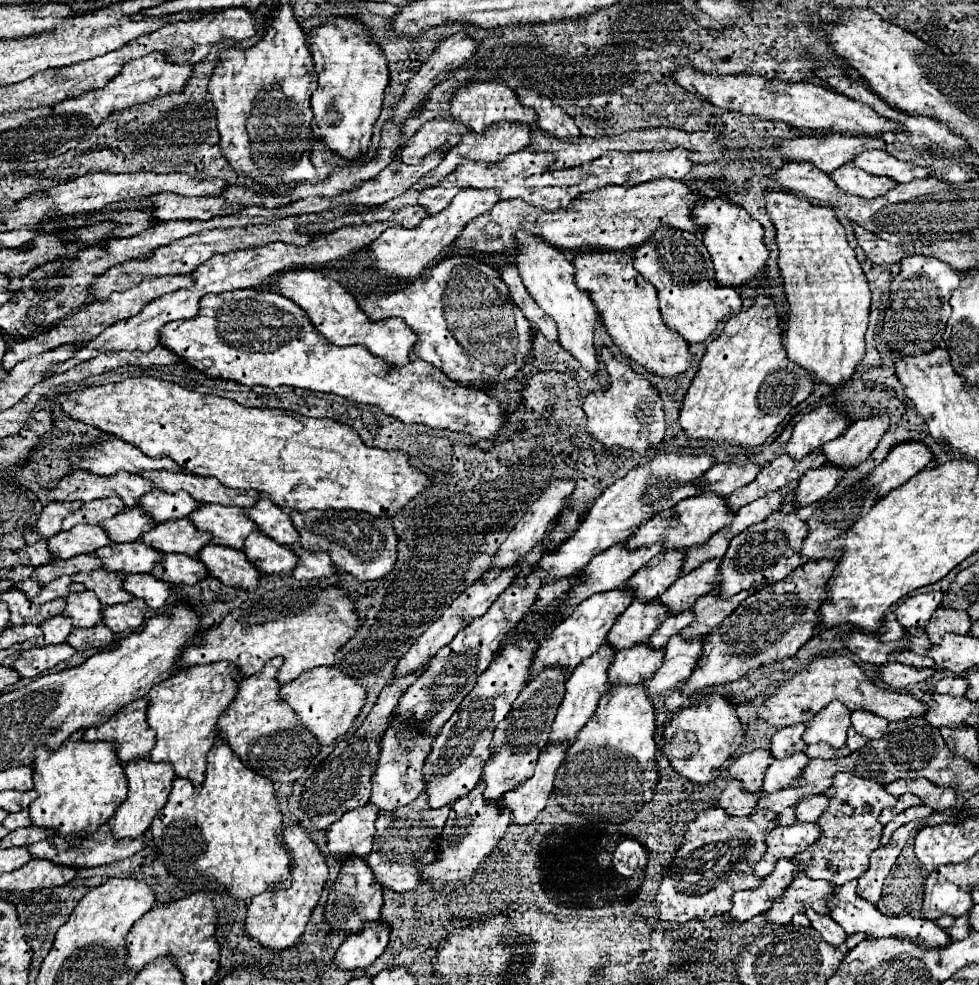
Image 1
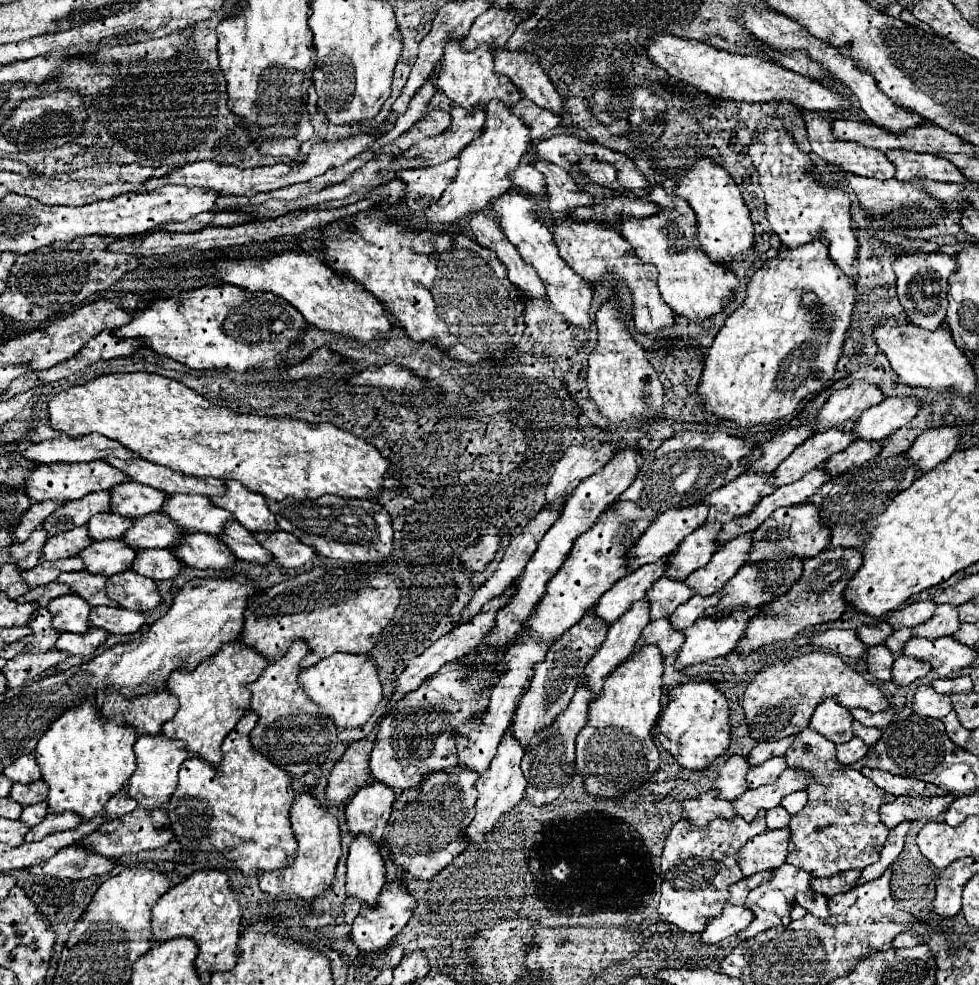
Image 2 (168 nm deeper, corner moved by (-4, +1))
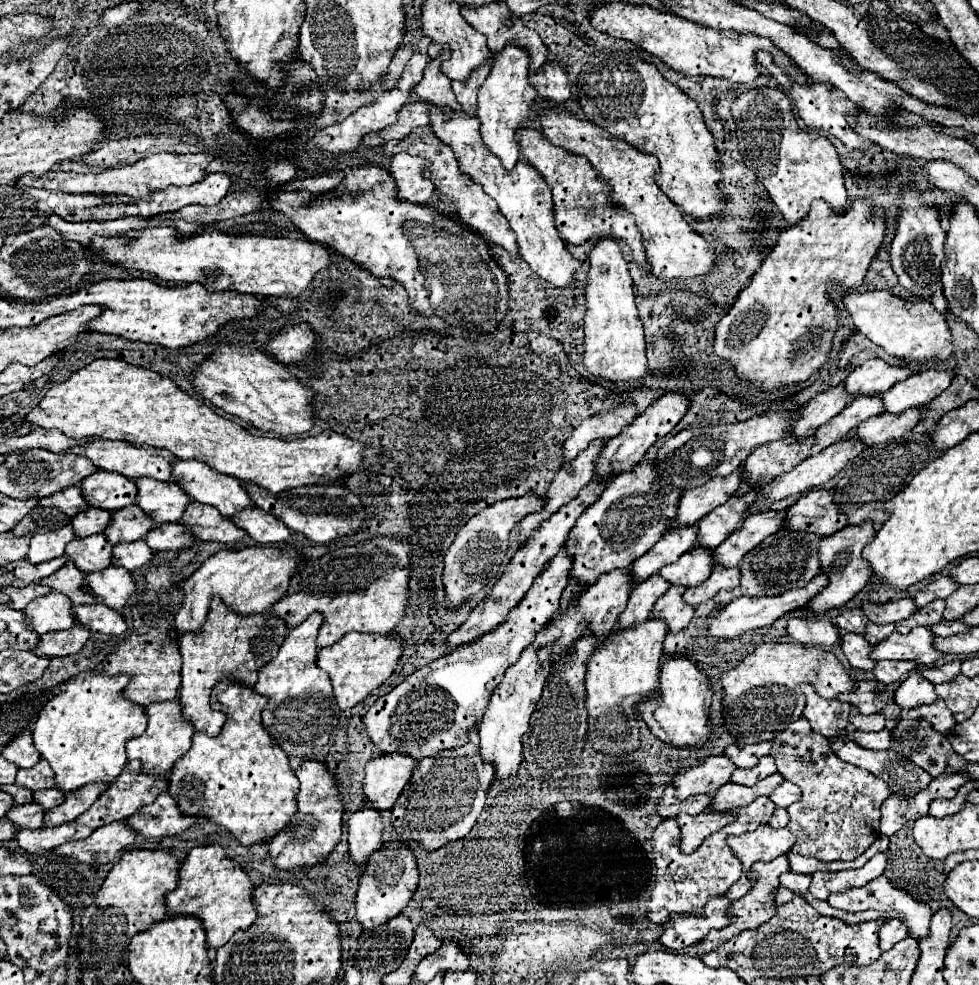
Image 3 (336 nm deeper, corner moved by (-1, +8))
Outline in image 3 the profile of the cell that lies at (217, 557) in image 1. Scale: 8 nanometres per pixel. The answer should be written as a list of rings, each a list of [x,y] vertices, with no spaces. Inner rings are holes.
[[[159,524],[145,540],[153,550],[187,550],[195,542],[195,536],[185,524]]]

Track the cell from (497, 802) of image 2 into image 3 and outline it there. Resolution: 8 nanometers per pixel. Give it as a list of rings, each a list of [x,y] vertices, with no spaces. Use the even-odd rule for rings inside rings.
[[[543,628],[535,636],[535,640],[523,650],[523,654],[517,660],[517,664],[513,664],[505,672],[503,680],[493,690],[489,706],[485,710],[485,716],[483,716],[481,724],[477,726],[479,738],[481,738],[481,758],[485,762],[493,764],[493,768],[495,768],[495,780],[497,782],[501,782],[505,778],[511,778],[511,776],[517,776],[517,772],[519,772],[519,764],[523,760],[523,756],[521,756],[521,748],[523,748],[521,746],[521,736],[529,728],[529,718],[531,718],[531,714],[535,710],[535,704],[541,698],[543,684],[545,684],[545,680],[549,676],[549,664],[543,666],[543,672],[535,672],[537,666],[541,664],[537,660],[535,650],[541,648],[541,646],[545,646],[545,644],[551,644],[553,640],[557,640],[557,636],[561,636],[561,632],[557,628]]]

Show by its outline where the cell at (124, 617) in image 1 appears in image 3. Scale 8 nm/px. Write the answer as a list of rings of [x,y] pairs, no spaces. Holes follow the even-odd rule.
[[[83,604],[83,606],[73,606],[75,618],[85,626],[91,628],[93,632],[103,632],[103,634],[123,634],[127,630],[127,624],[123,616],[105,606],[105,604]]]

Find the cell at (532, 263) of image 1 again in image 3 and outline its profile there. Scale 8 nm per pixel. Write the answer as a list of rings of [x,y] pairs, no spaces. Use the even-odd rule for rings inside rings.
[[[445,48],[443,50],[443,56],[439,58],[439,60],[431,60],[429,64],[427,64],[427,68],[425,68],[425,74],[423,74],[423,80],[415,86],[415,92],[417,92],[417,96],[421,98],[421,100],[425,100],[425,102],[431,102],[431,104],[435,104],[433,108],[431,108],[431,126],[433,126],[433,132],[435,132],[435,136],[439,138],[439,140],[443,140],[447,146],[451,146],[451,150],[455,152],[455,156],[457,156],[457,160],[459,160],[459,170],[461,172],[465,172],[467,176],[471,176],[473,180],[477,180],[477,182],[481,182],[481,186],[483,186],[483,190],[497,202],[497,206],[499,206],[499,212],[507,218],[507,222],[509,222],[509,226],[513,228],[513,232],[517,234],[517,244],[519,244],[519,254],[521,254],[521,258],[531,266],[531,270],[539,276],[539,278],[543,278],[543,280],[547,280],[547,282],[551,282],[555,288],[575,288],[575,284],[577,284],[577,280],[575,280],[575,274],[577,274],[577,270],[581,268],[581,262],[577,260],[577,258],[573,258],[571,254],[569,254],[569,250],[567,250],[567,246],[563,244],[563,240],[559,238],[559,232],[557,232],[557,228],[555,228],[555,212],[553,212],[553,200],[551,200],[551,190],[547,188],[547,184],[545,184],[545,180],[539,176],[539,172],[531,166],[531,164],[527,164],[527,162],[517,162],[515,164],[515,168],[511,170],[511,172],[505,172],[505,168],[501,166],[501,162],[497,160],[497,156],[493,156],[487,148],[485,148],[485,144],[483,144],[483,140],[481,140],[481,136],[479,136],[479,120],[473,116],[473,118],[469,118],[469,116],[463,116],[461,112],[459,112],[459,104],[457,104],[457,100],[455,100],[455,94],[453,94],[453,90],[451,90],[451,80],[445,76],[445,74],[441,74],[441,70],[439,70],[439,66],[441,66],[441,60],[445,60],[445,58],[449,58],[449,50]],[[445,106],[449,106],[449,108],[453,108],[453,110],[457,110],[459,112],[459,116],[455,116],[455,118],[451,118],[451,120],[445,120],[443,118],[443,108]]]

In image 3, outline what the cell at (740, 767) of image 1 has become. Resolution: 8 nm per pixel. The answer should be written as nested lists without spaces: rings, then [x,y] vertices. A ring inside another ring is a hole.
[[[709,756],[703,764],[685,768],[673,778],[673,786],[677,788],[677,798],[685,800],[693,794],[707,794],[711,796],[723,784],[731,782],[731,774],[735,764],[729,756]]]

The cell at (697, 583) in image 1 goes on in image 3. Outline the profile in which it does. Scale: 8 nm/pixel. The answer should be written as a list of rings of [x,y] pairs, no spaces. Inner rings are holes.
[[[785,510],[759,512],[743,520],[743,528],[731,532],[721,546],[713,548],[713,566],[739,566],[741,558],[753,550],[763,538],[775,534],[783,526]]]

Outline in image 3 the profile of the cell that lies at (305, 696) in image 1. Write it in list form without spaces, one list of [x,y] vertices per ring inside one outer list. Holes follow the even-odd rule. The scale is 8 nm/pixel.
[[[349,632],[339,642],[321,648],[317,654],[317,666],[325,672],[329,672],[333,694],[337,698],[339,708],[351,710],[359,702],[363,702],[377,686],[381,686],[395,670],[397,660],[401,656],[401,636],[375,636],[375,634],[361,634],[361,632]]]

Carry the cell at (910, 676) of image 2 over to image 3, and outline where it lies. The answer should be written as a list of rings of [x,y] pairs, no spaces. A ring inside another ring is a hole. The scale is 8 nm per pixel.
[[[881,660],[877,662],[873,674],[879,682],[883,684],[891,684],[891,682],[899,682],[905,674],[909,674],[911,670],[915,670],[917,664],[913,662],[897,662],[897,660]]]

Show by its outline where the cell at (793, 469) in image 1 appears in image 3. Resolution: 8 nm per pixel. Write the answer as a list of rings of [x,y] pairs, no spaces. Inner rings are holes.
[[[857,396],[851,400],[841,414],[831,418],[827,424],[815,430],[815,444],[809,450],[809,456],[813,452],[821,452],[821,448],[827,448],[829,444],[835,444],[837,440],[843,440],[851,436],[851,432],[863,422],[883,412],[881,396]]]

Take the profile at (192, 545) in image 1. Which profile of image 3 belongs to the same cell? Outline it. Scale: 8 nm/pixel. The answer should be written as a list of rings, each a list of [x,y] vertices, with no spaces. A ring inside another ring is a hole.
[[[133,504],[113,512],[111,524],[105,528],[105,538],[111,546],[121,542],[135,542],[147,536],[153,528],[155,528],[155,520],[151,516],[145,516],[145,512],[141,512],[141,508]]]

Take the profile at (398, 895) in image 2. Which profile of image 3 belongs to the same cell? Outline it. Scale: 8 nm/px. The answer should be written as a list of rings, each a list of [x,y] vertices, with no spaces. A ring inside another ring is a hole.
[[[385,842],[375,854],[371,854],[367,868],[359,880],[357,890],[357,920],[359,924],[369,930],[385,924],[385,920],[391,920],[393,916],[401,914],[403,908],[409,904],[417,890],[419,870],[415,864],[415,856],[409,852],[405,842]]]

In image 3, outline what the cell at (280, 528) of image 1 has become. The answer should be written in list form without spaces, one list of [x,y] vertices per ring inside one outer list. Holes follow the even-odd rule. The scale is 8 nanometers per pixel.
[[[177,460],[173,466],[173,478],[177,478],[177,484],[193,500],[215,506],[227,518],[241,512],[241,508],[255,508],[245,486],[237,478],[221,474],[205,462]]]

